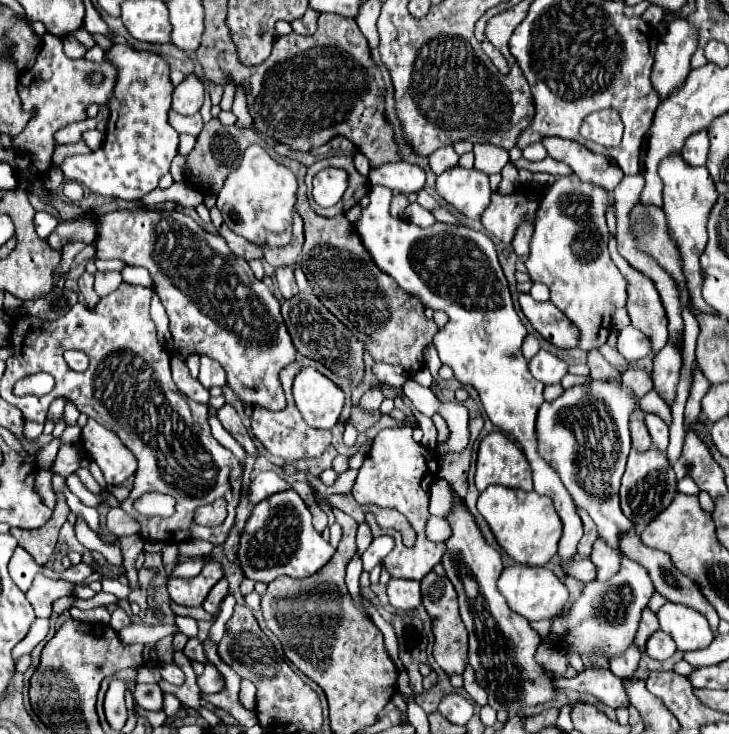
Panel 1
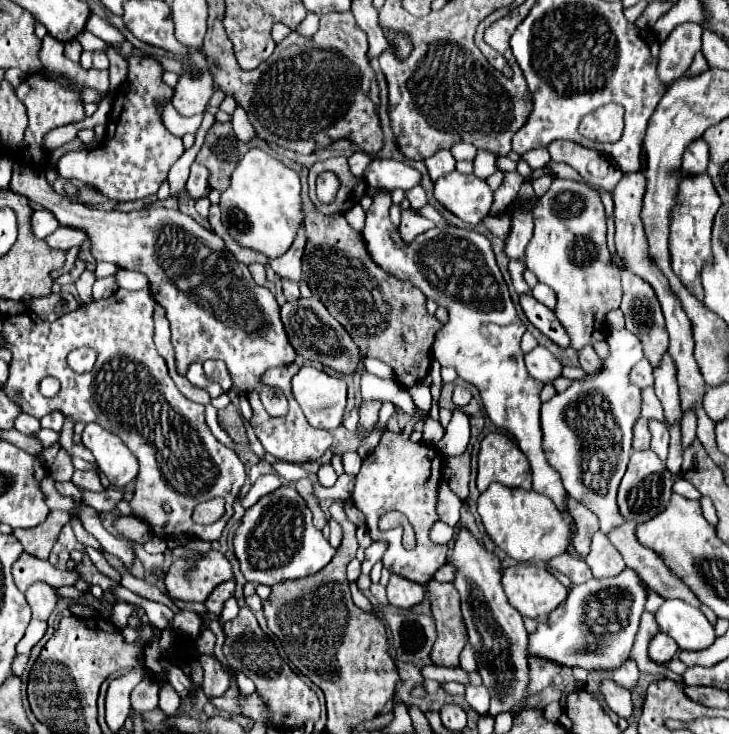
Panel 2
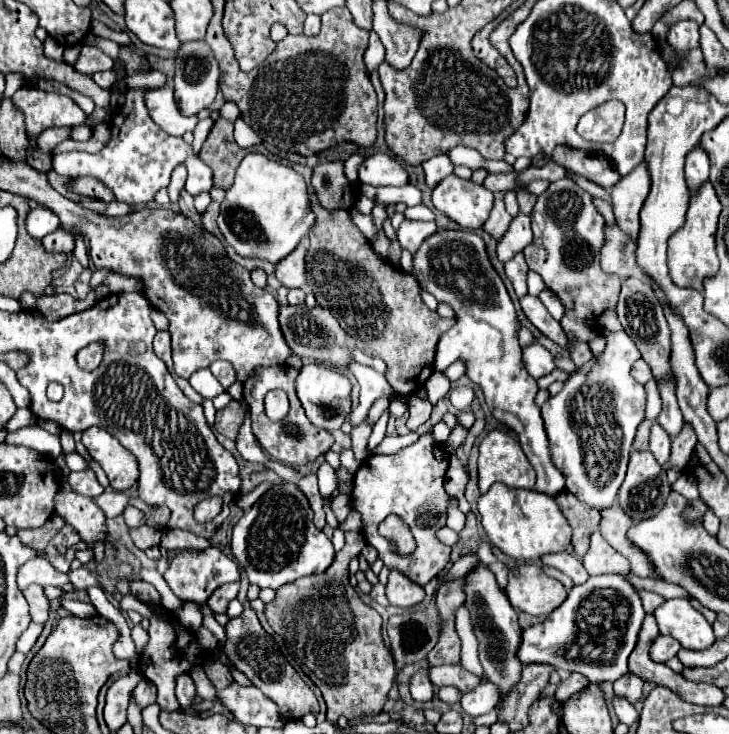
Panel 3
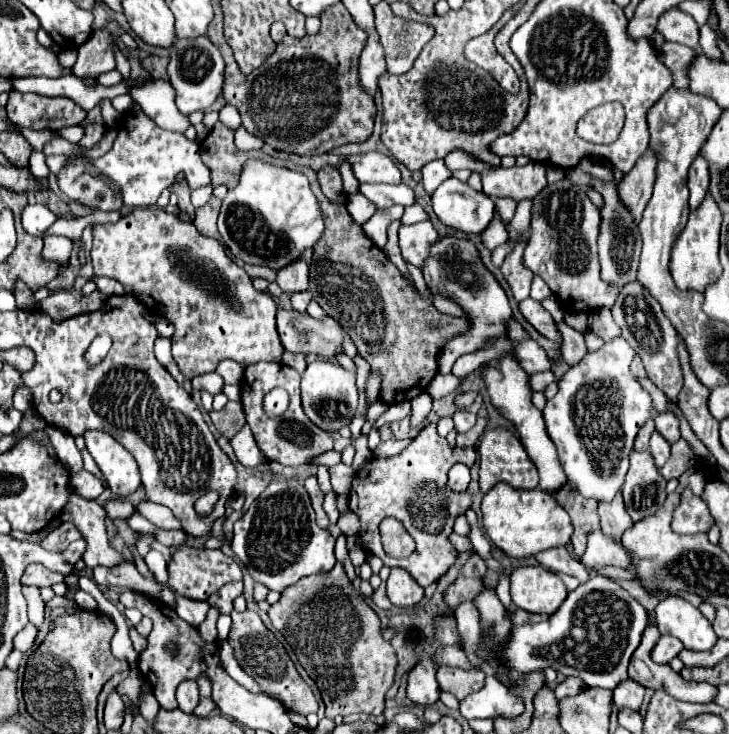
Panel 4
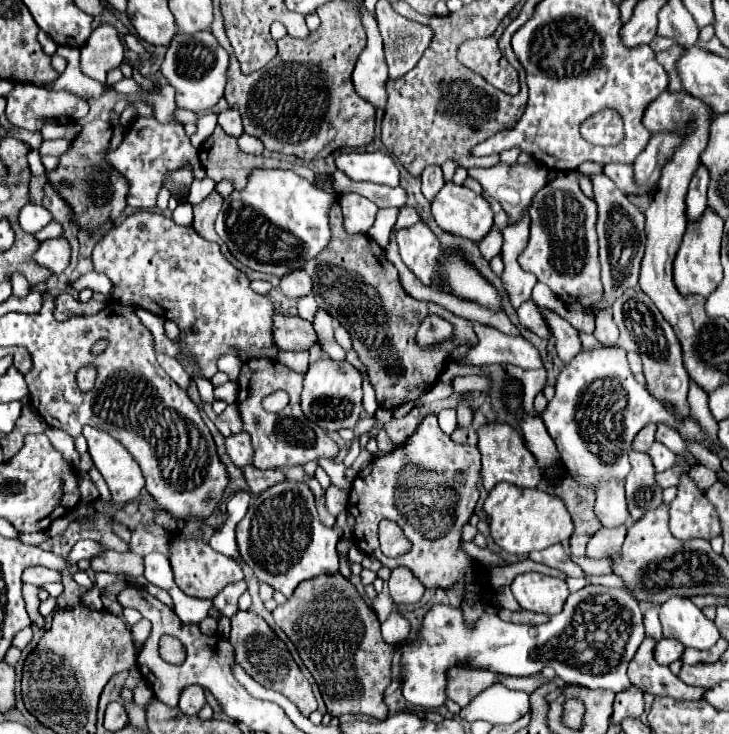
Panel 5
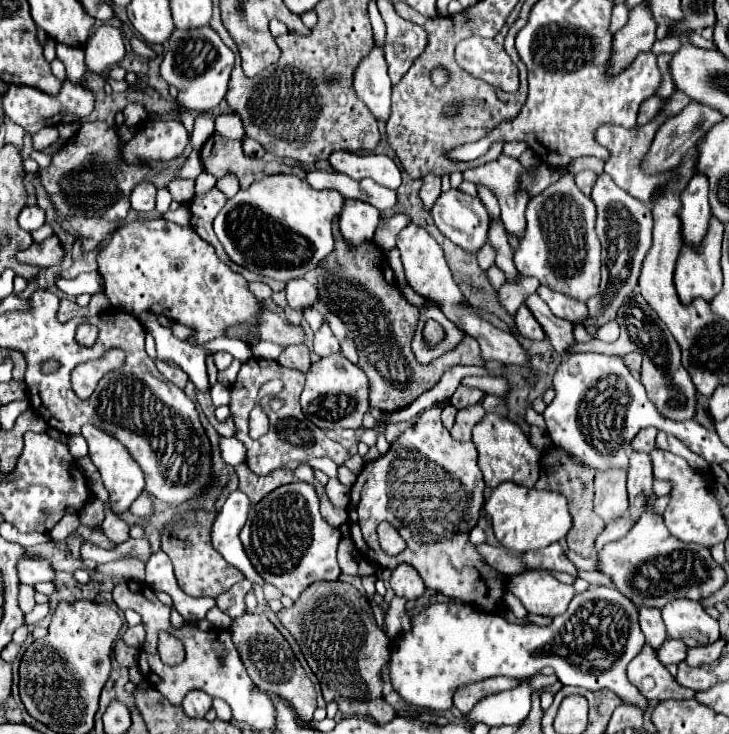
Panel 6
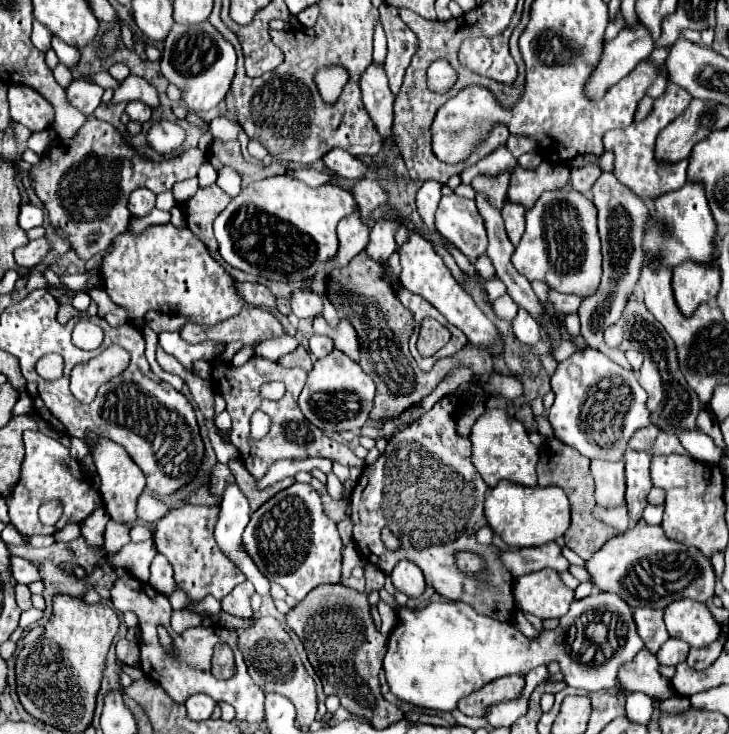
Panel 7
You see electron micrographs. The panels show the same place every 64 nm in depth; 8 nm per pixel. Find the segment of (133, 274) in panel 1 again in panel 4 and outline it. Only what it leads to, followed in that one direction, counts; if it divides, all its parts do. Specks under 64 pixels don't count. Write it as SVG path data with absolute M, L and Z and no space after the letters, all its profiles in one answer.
M94 276L94 282L96 282L98 290L100 290L102 294L106 294L106 296L122 294L122 292L124 292L124 284L118 282L118 280L114 280L114 278L106 278L106 276L98 278L98 276Z

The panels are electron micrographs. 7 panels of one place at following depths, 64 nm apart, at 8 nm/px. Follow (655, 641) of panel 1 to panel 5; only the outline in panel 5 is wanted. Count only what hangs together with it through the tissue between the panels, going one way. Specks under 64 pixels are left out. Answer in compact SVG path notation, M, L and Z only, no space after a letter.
M662 638L656 644L656 648L654 648L654 660L658 664L668 666L674 660L678 660L682 656L682 652L684 652L684 646L678 640L674 640L674 638Z

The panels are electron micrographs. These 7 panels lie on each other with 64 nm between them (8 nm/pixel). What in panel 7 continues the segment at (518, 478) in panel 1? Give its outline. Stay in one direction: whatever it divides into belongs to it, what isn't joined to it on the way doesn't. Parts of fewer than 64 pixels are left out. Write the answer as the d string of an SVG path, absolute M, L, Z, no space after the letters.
M486 410L470 434L472 442L472 462L484 482L494 488L500 480L510 480L522 486L536 486L536 464L538 464L538 448L528 440L524 426L508 416L504 410Z

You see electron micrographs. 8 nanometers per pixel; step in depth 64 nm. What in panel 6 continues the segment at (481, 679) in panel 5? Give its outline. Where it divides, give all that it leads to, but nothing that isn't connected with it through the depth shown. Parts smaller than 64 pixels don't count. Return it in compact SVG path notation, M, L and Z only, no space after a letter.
M488 678L488 680L482 680L478 684L468 684L468 688L456 688L454 692L454 706L466 714L472 710L472 706L492 694L492 692L500 692L500 690L506 690L506 688L514 688L518 686L518 680L516 678Z

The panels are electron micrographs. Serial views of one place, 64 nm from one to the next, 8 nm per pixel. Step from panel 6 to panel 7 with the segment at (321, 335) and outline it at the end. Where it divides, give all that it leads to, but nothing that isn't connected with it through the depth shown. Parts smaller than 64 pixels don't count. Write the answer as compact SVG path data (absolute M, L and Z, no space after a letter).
M314 334L312 338L310 338L310 352L316 356L316 358L322 358L322 356L326 356L328 352L332 352L332 338L330 336L318 336L318 334Z

